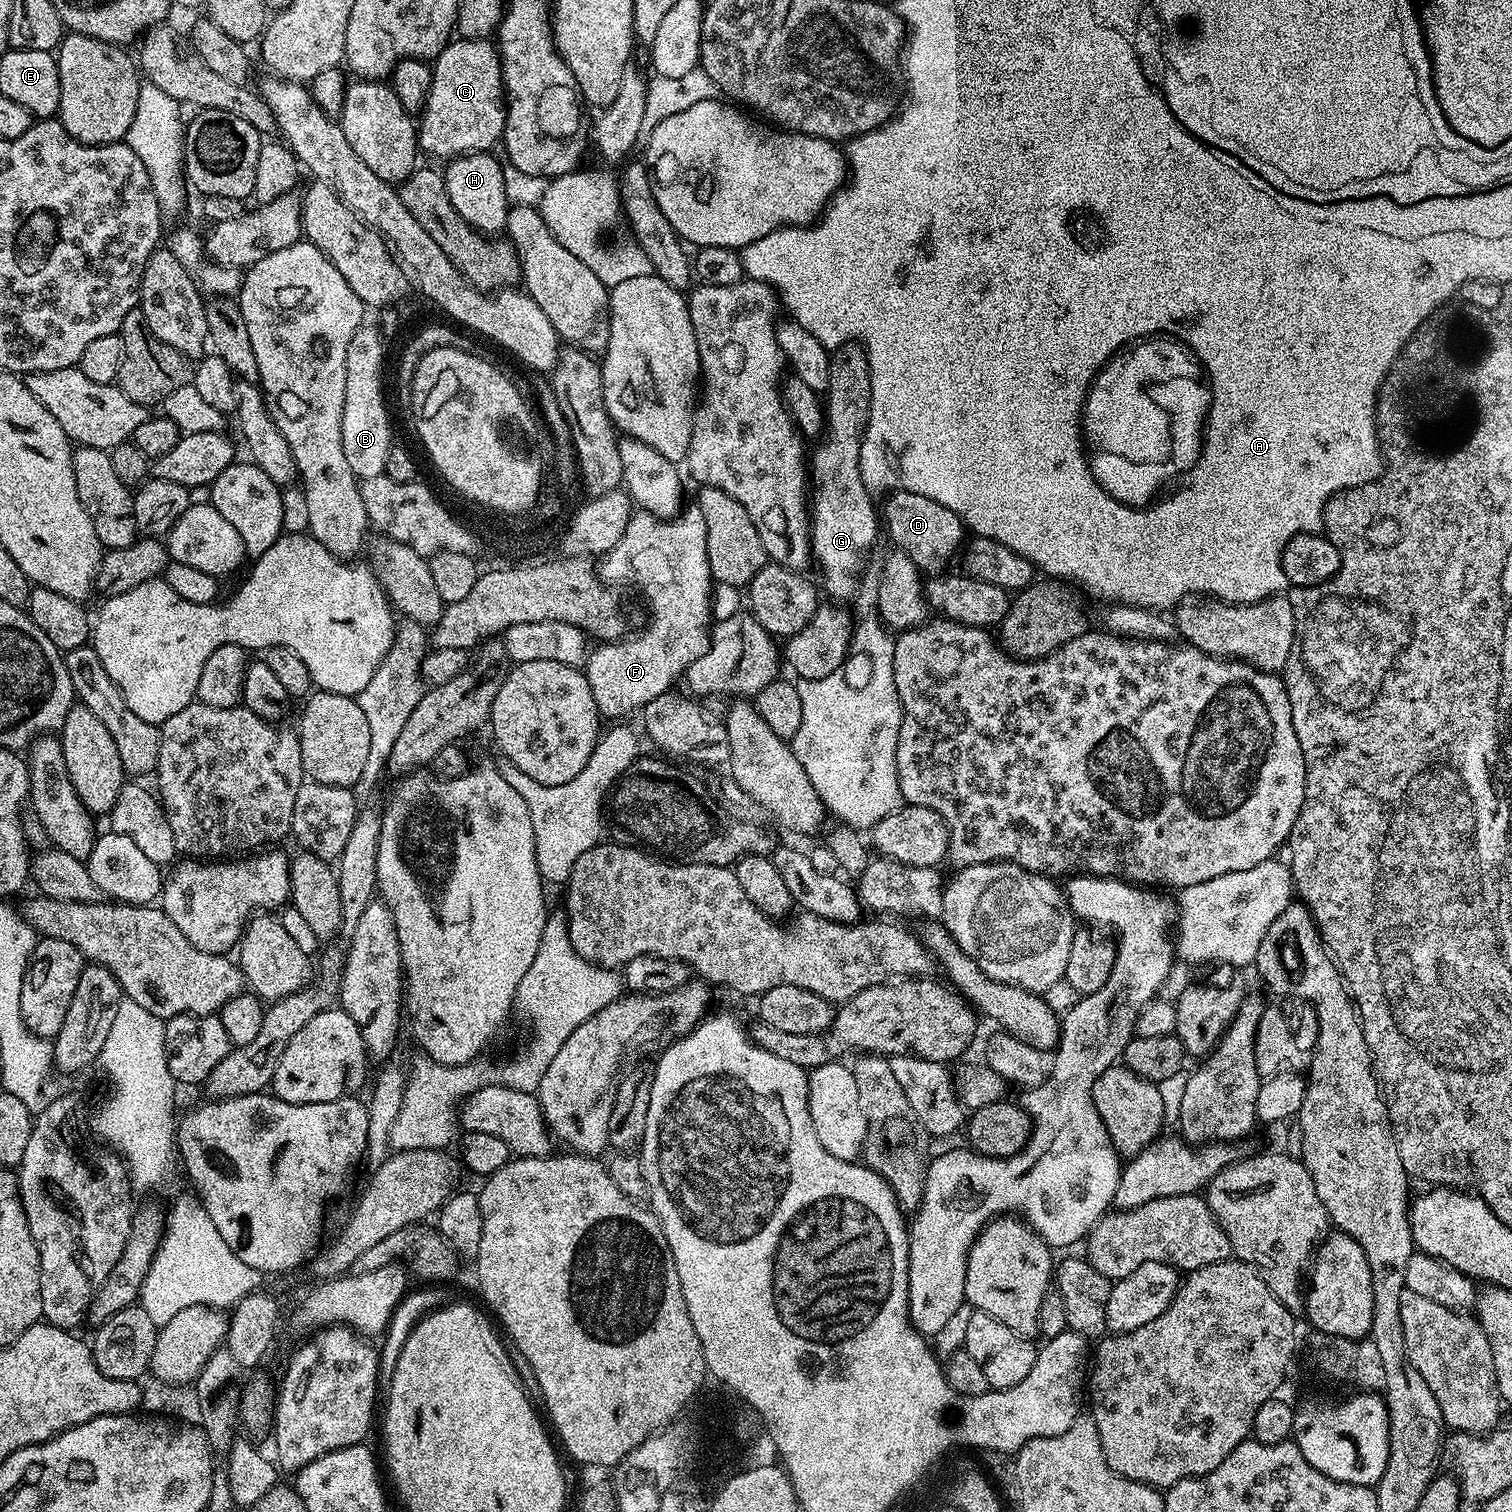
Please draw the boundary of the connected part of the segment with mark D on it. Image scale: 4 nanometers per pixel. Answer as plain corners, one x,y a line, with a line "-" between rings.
892,490
884,508
882,504
882,524
886,532
888,528
889,538
896,543
893,545
905,552
924,574
943,573
948,559
961,551
966,540
964,523
954,510
946,510
946,506
934,502
934,498
926,498
917,492

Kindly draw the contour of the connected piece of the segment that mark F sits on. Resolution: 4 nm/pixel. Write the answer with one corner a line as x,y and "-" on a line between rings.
699,503
690,504
679,516
673,516
670,520
659,520
654,514
643,510
637,511
629,518
622,538
618,538
615,546
599,557
598,575
601,581
612,586
621,586
620,584
624,583
637,584
641,594
648,599
648,608
652,611
645,632
637,631
622,640
597,643
597,648
593,647
587,653
587,661
582,671
590,682
590,690
594,694
594,702
601,717
628,718
624,716
630,715
631,712
639,713
644,705
669,691
673,687
672,683
675,680
679,681
688,667
698,658
702,658
702,654
706,654
706,633
713,619
714,581
706,554
706,518
702,518

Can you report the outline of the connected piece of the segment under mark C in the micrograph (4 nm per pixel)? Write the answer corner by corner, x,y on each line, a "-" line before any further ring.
453,39
436,55
431,69
430,90
418,116
419,151
455,158
497,147
506,122
504,75
497,45
488,40

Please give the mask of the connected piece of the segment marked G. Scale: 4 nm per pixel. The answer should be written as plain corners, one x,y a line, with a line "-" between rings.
849,342
835,349
829,362
829,382
826,391
826,403
823,414
826,419
826,431
820,445
810,452
810,535
812,537
812,560
820,567
824,575
823,591
829,592
836,602
848,602
857,595
858,581
865,571
864,563
876,544
876,531
881,531
878,508
872,505
872,496
868,493
866,478
860,473
860,454
864,443
864,431
868,429
870,418
870,374
868,373
868,355
859,343

